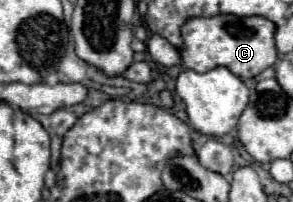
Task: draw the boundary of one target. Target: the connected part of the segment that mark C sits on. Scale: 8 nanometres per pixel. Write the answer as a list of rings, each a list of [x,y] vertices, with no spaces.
[[[211,16],[211,18],[191,18],[183,24],[183,66],[195,72],[207,72],[217,66],[229,68],[241,80],[259,76],[265,68],[277,62],[275,48],[275,24],[263,16]]]

